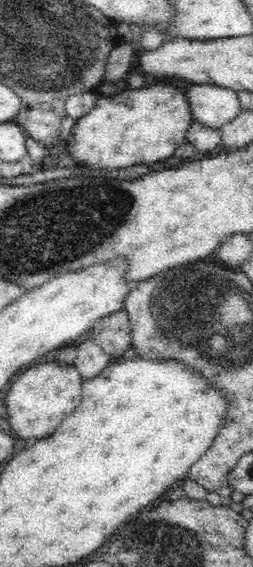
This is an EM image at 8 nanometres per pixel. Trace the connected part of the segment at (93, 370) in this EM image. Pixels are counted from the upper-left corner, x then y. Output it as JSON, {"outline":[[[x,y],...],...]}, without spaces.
{"outline":[[[84,337],[75,344],[77,356],[74,365],[84,380],[96,377],[112,359],[92,339]]]}

